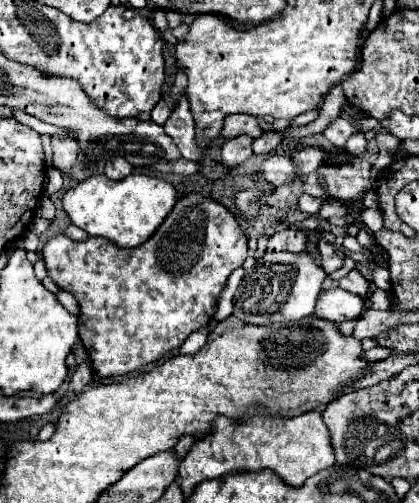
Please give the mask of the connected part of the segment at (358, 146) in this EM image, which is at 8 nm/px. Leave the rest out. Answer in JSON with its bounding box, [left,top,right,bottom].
[345,134,367,156]

